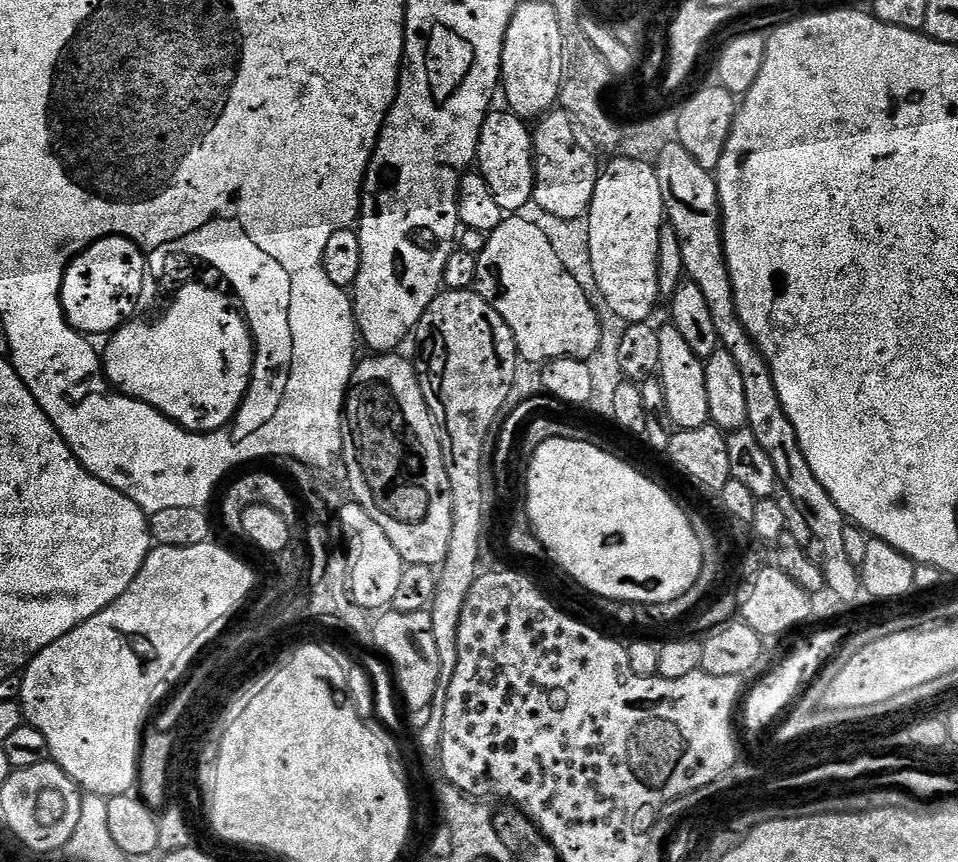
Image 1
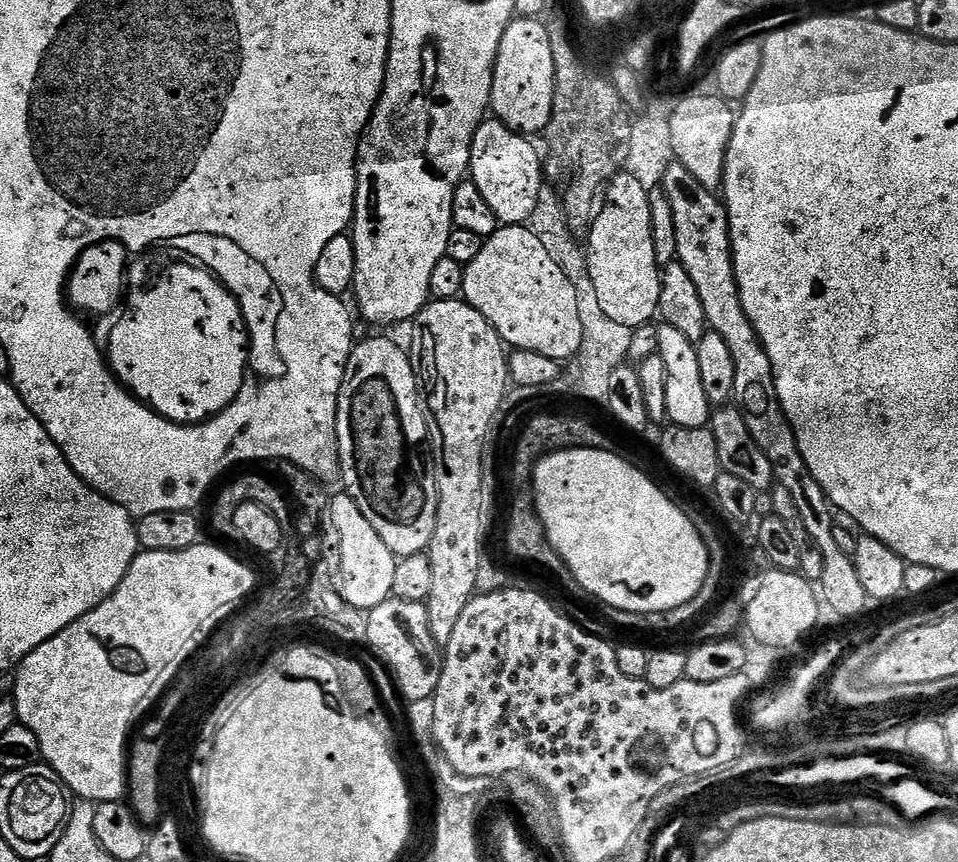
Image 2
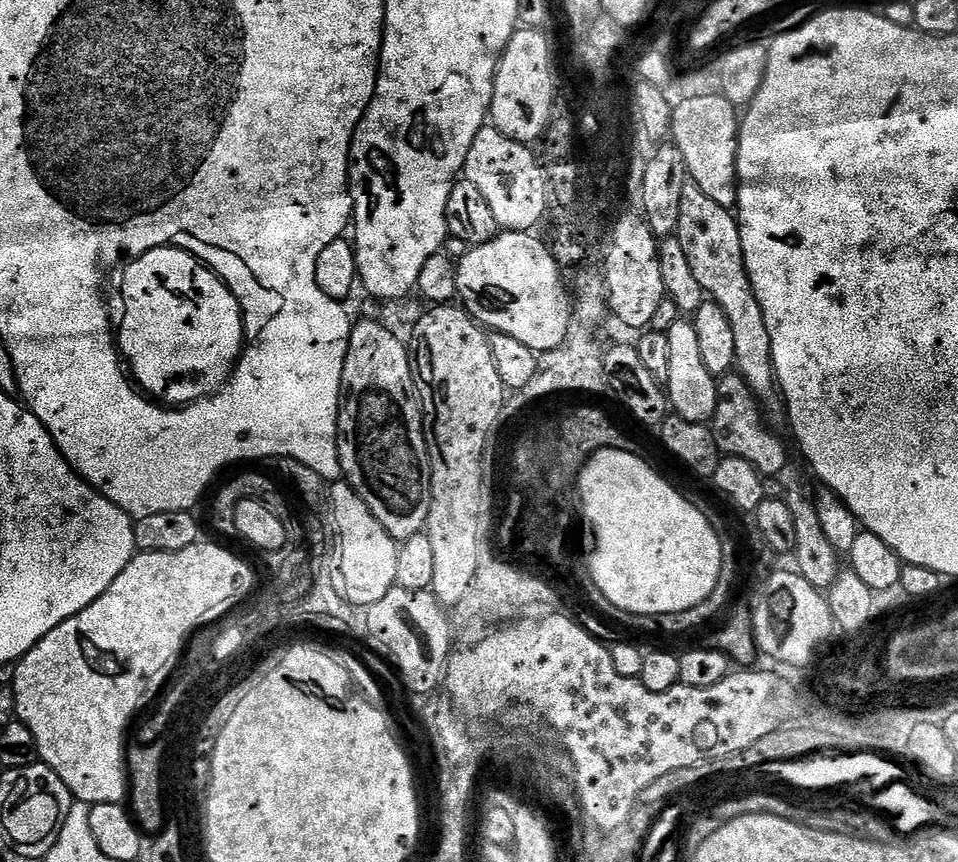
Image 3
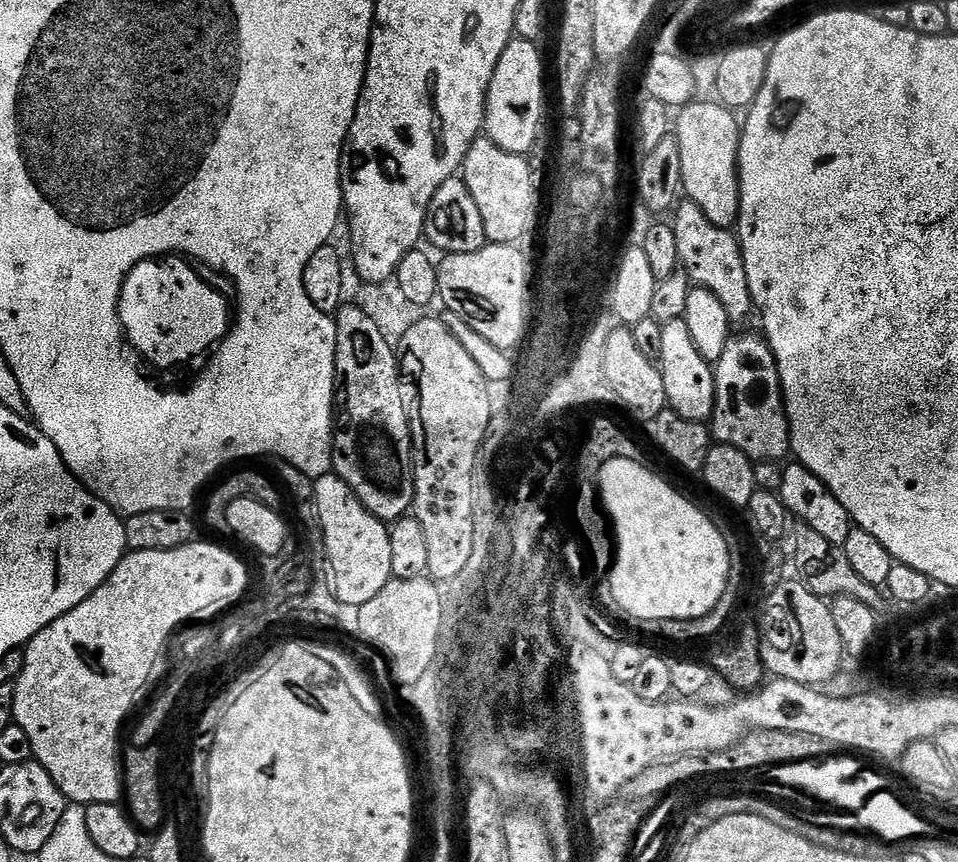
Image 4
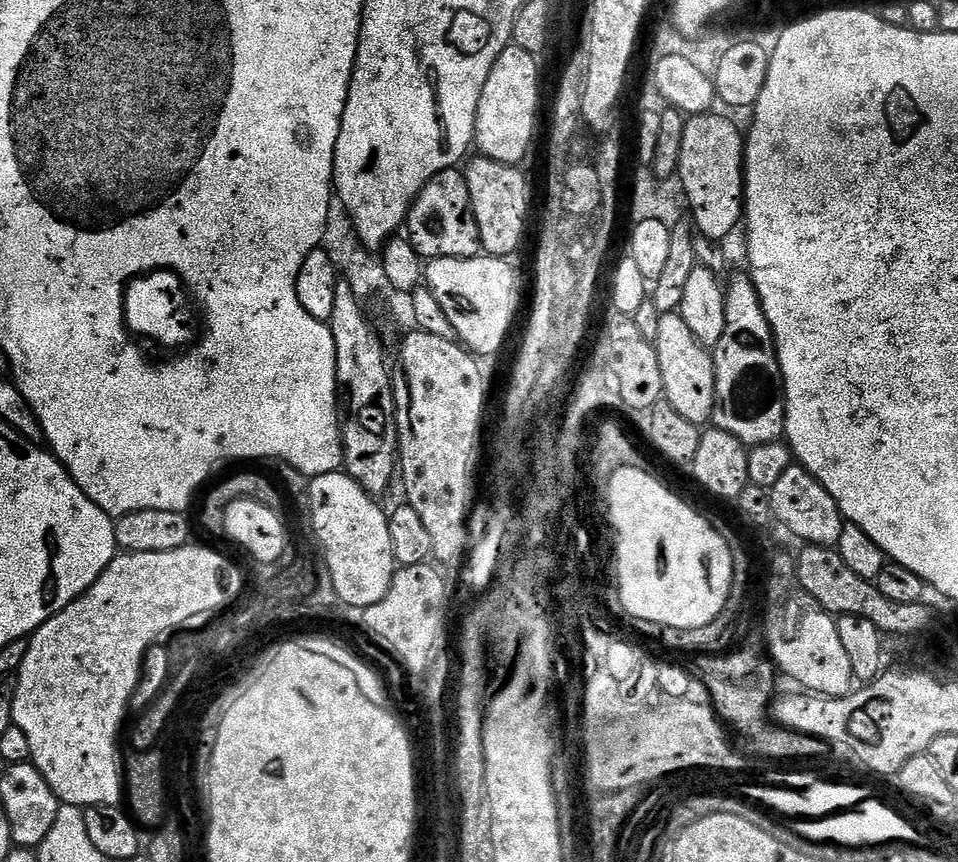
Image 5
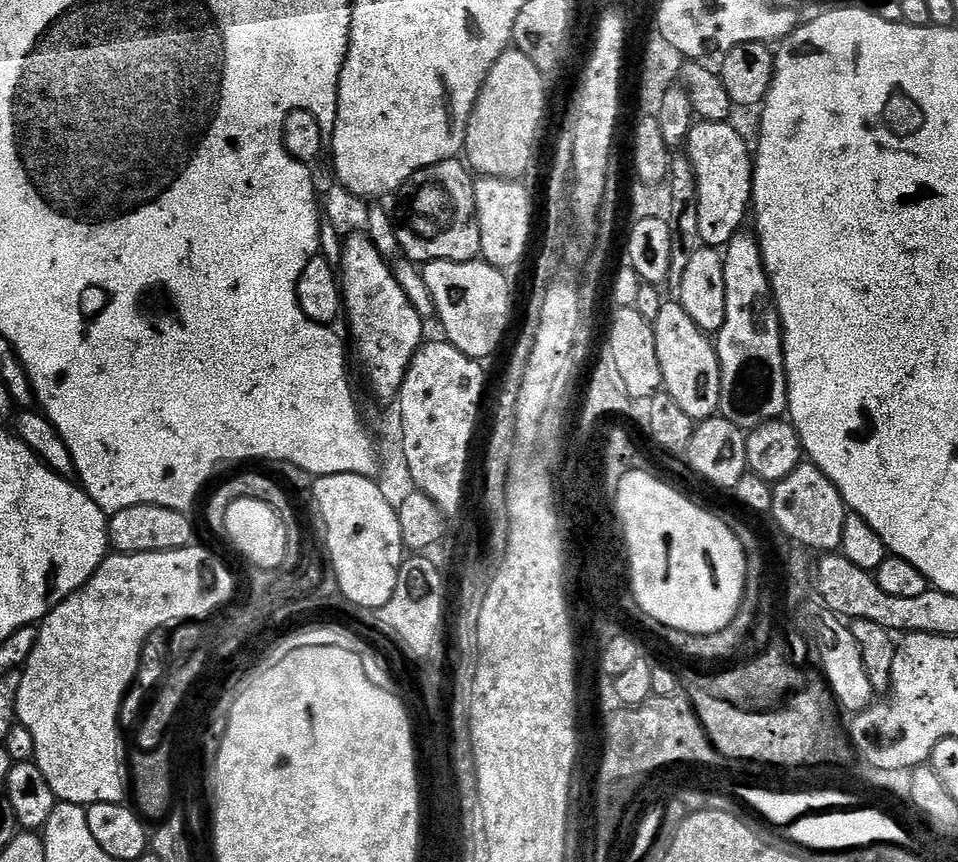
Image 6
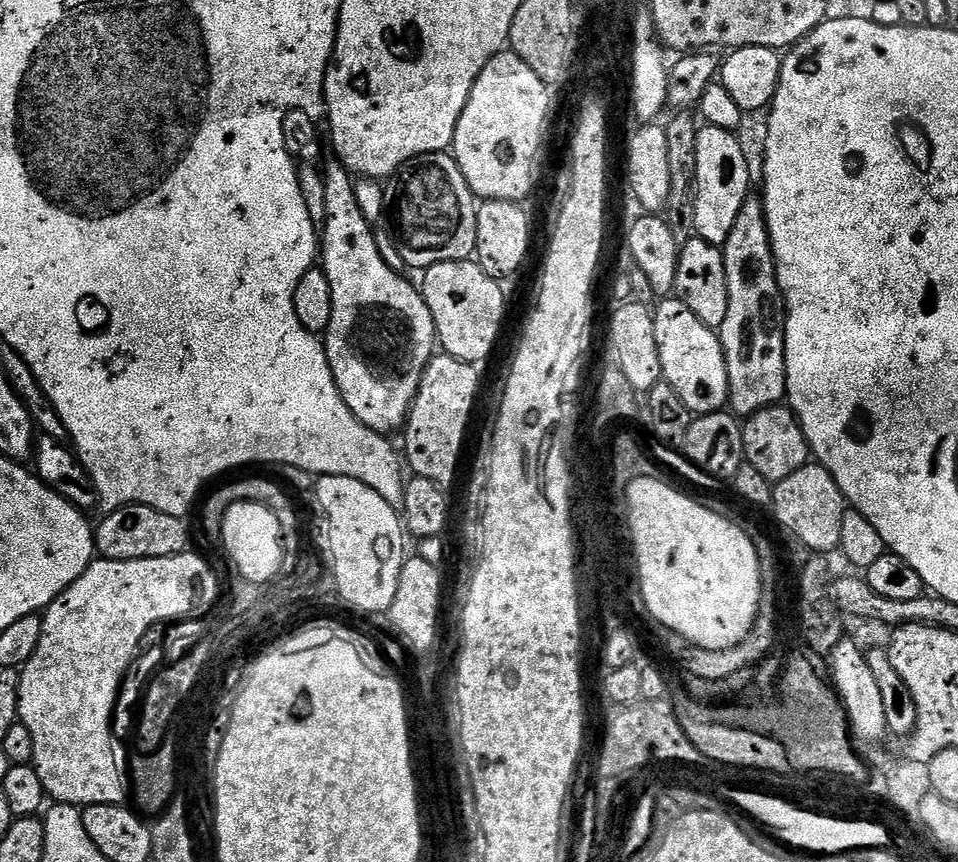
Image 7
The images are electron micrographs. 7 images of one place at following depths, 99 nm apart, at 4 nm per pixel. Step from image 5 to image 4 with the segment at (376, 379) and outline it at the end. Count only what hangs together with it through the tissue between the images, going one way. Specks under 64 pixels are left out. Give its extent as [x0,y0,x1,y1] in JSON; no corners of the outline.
[332,302,414,522]

